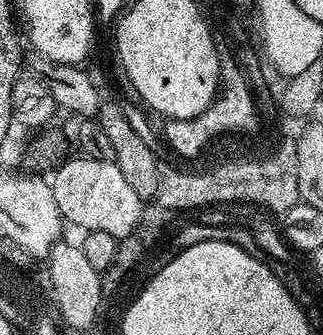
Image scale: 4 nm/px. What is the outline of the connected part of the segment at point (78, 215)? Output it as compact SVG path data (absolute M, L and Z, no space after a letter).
M76 158L61 164L57 173L51 176L55 202L61 211L62 221L74 224L85 232L103 230L120 241L124 236L132 236L141 224L143 199L131 190L126 179L119 172L113 160L91 160Z

